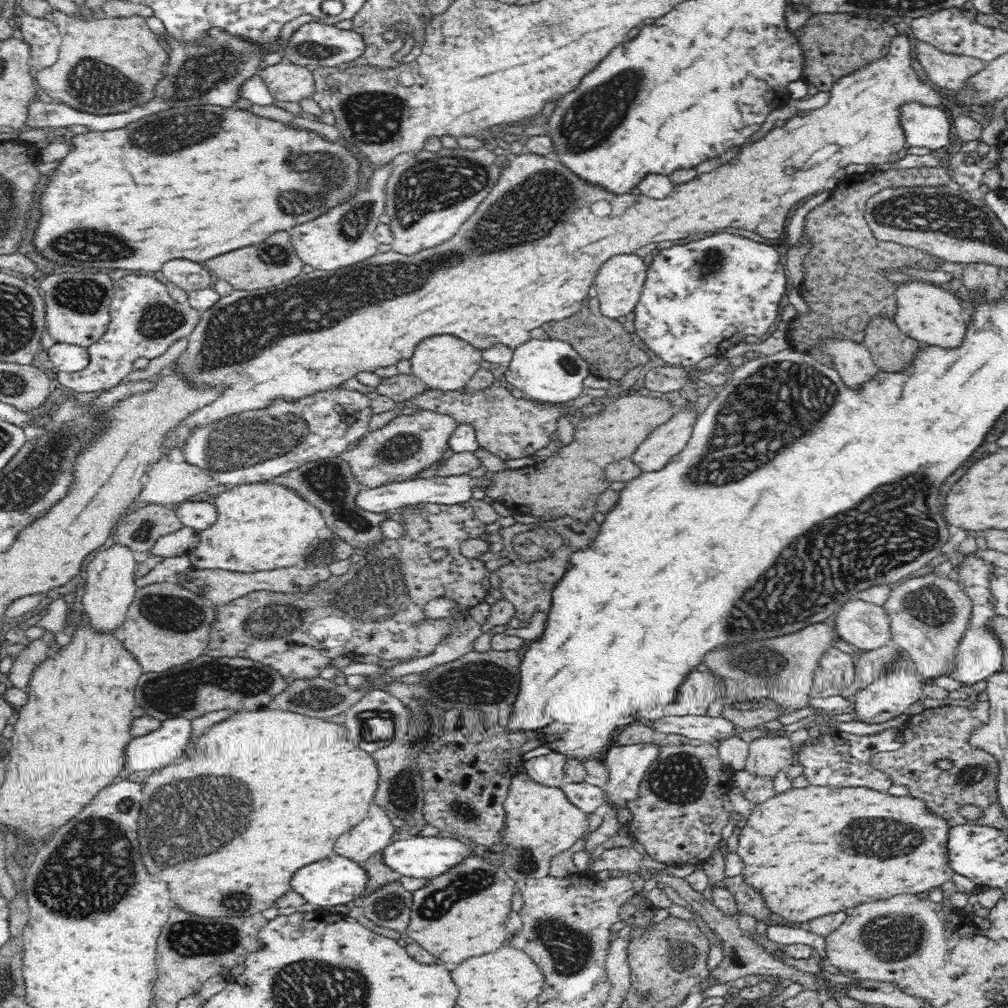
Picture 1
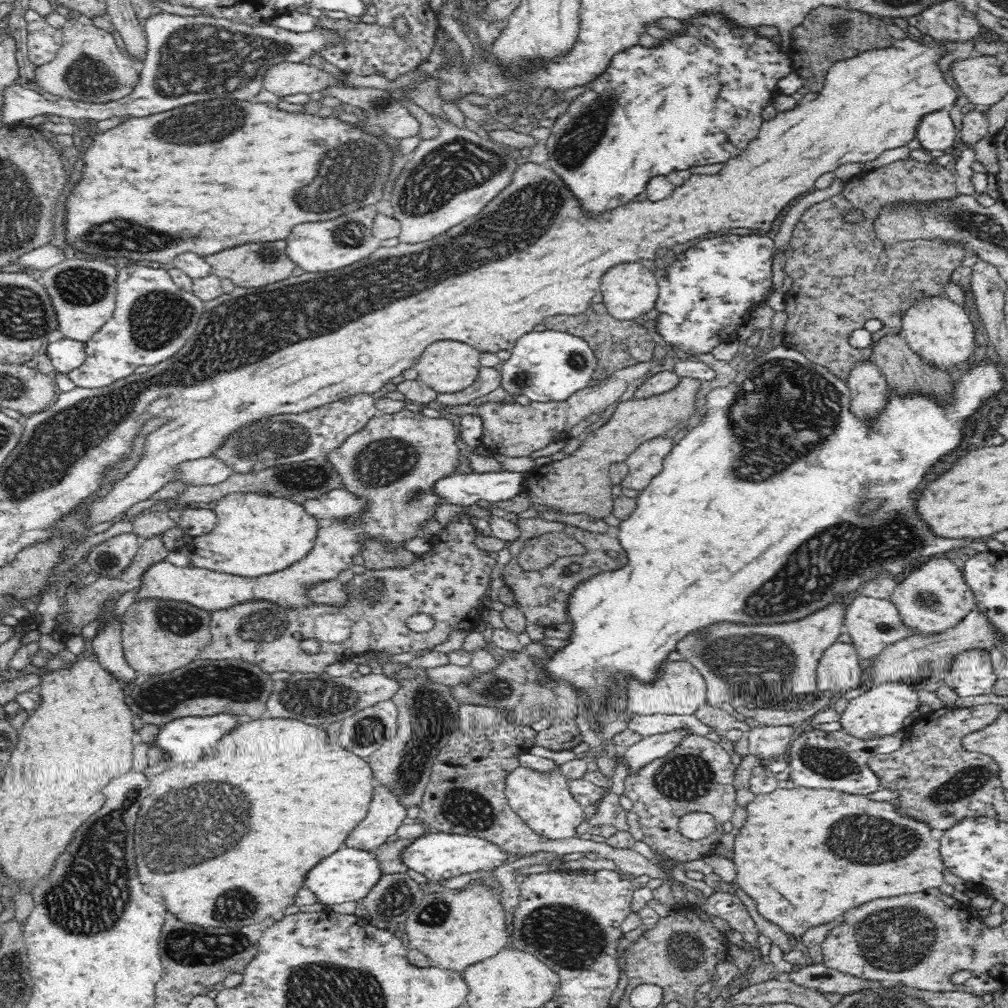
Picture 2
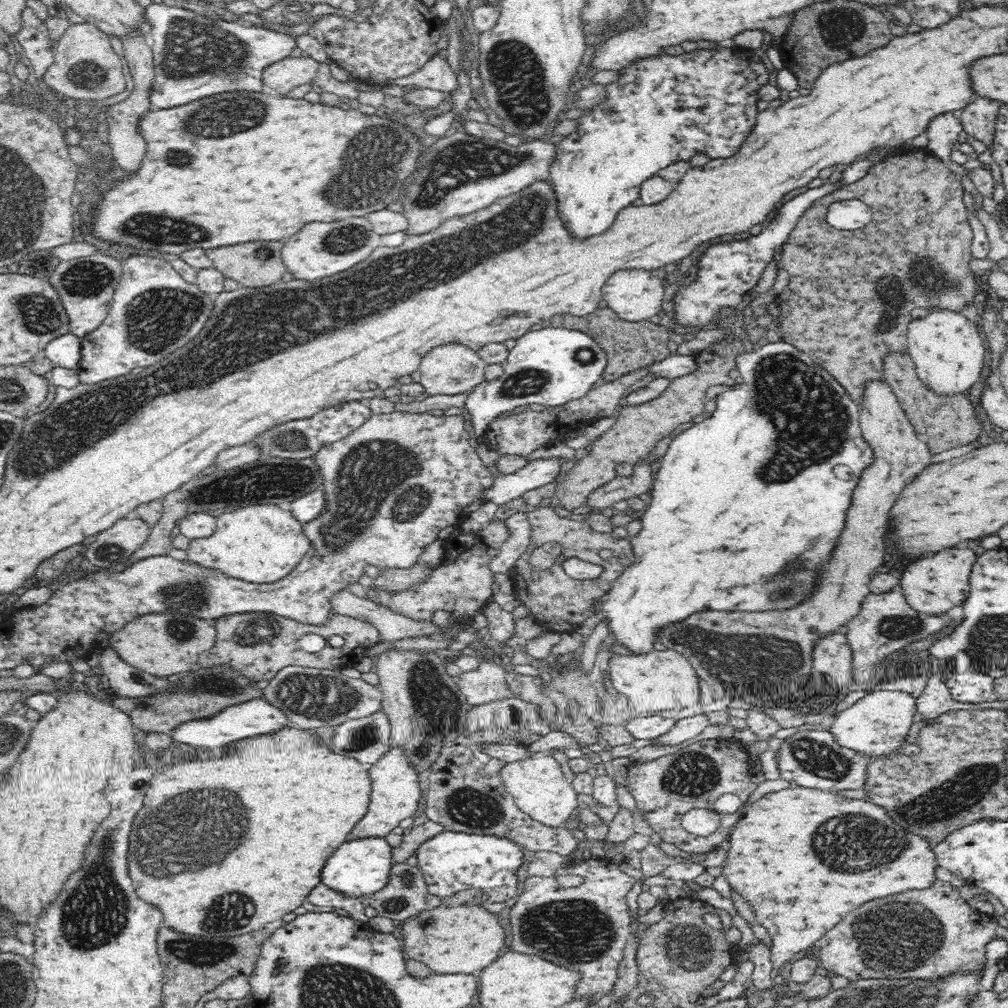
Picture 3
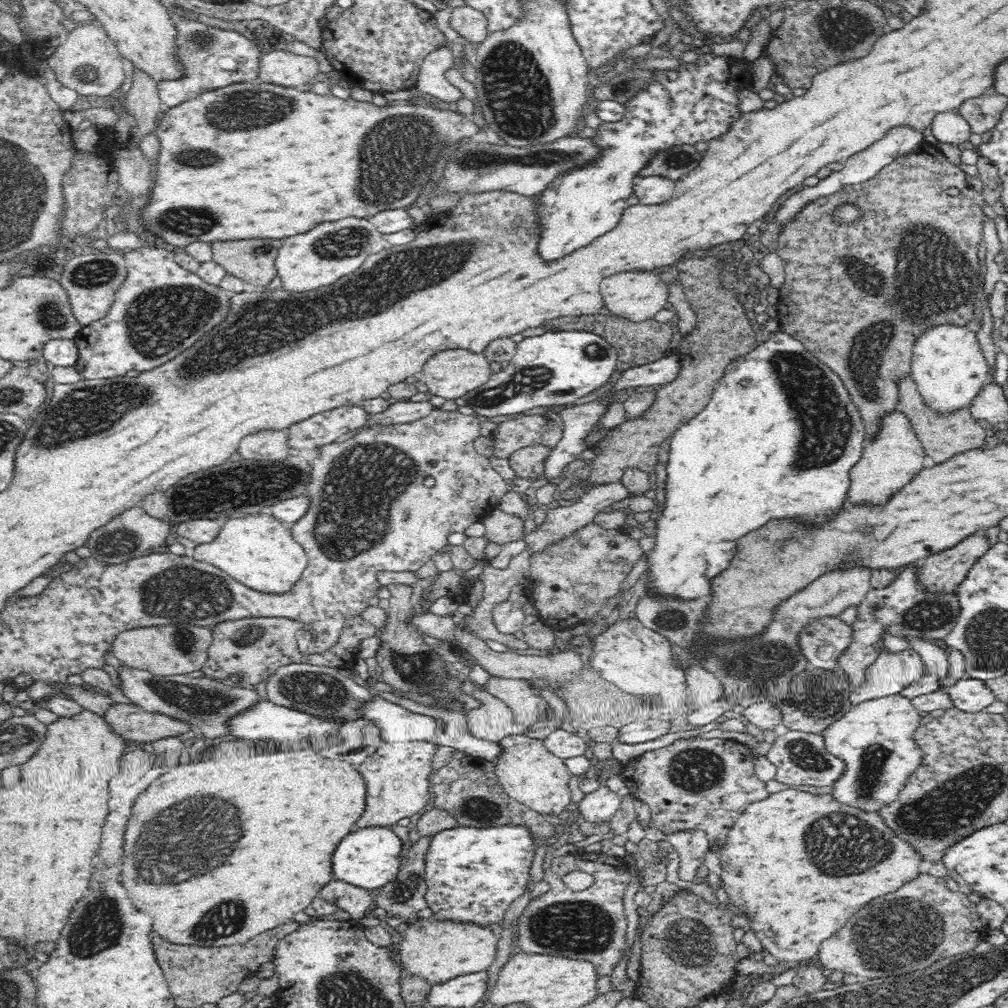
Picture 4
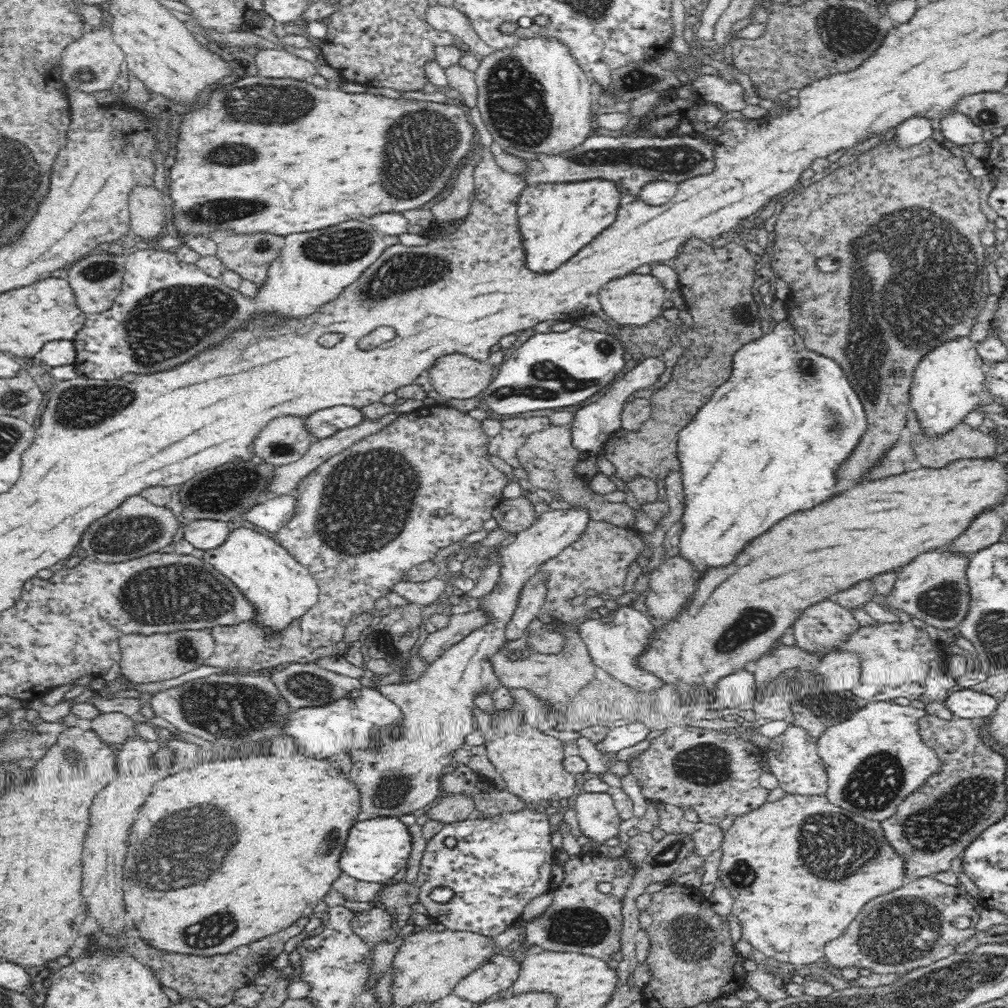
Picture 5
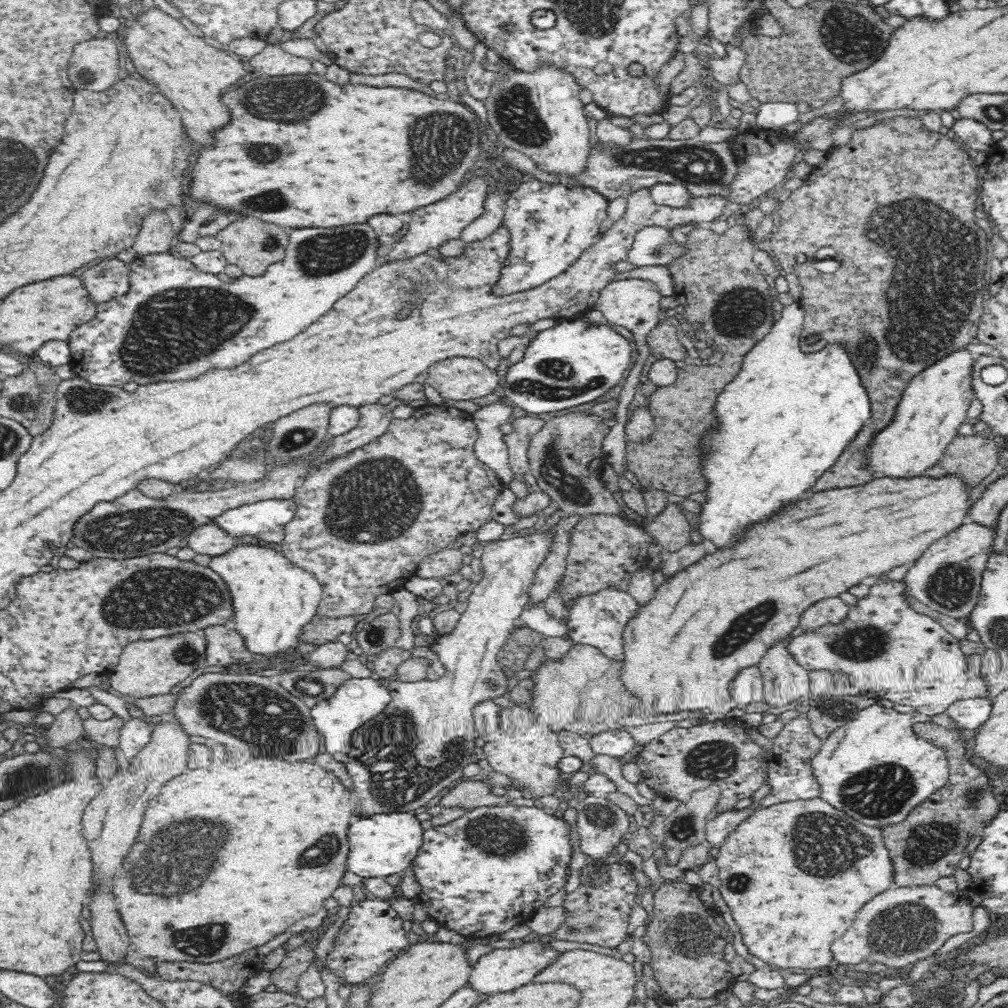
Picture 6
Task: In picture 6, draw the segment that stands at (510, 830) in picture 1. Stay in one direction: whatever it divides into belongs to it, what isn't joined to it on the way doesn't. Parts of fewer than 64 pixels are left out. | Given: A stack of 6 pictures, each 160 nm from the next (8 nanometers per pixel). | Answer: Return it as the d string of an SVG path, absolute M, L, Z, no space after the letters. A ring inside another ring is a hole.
M518 706L502 709L499 726L484 739L486 743L482 748L485 759L496 772L516 780L518 792L537 799L559 789L561 770L557 764L563 757L560 738L548 726L540 724L534 713Z

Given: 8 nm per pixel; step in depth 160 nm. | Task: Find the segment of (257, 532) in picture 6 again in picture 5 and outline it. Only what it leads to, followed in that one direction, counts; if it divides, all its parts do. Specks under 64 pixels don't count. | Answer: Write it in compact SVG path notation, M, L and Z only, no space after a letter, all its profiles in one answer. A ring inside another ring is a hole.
M289 495L269 496L252 505L250 510L240 513L240 520L262 528L266 532L278 532L292 516L295 500Z

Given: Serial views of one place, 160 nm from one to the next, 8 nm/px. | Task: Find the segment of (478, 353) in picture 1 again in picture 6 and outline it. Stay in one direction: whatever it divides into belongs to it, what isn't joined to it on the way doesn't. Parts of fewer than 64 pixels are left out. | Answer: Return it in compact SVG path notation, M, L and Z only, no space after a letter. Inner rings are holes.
M452 357L435 362L428 369L428 383L448 400L473 400L482 398L492 392L500 392L498 382L500 378L496 370L488 368L480 359L470 357Z

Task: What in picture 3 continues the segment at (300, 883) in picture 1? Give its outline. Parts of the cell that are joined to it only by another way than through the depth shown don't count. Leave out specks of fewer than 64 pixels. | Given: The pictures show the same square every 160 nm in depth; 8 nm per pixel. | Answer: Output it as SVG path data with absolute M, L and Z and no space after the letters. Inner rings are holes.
M380 835L358 837L342 843L342 846L328 858L322 872L322 883L346 895L365 898L382 890L388 884L394 864L392 846Z

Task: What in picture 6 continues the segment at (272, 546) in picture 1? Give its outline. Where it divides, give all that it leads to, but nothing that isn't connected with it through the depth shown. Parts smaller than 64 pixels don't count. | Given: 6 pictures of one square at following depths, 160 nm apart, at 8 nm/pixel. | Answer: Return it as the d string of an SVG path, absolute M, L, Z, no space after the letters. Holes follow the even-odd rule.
M241 543L234 546L234 548L230 550L230 552L222 554L222 556L212 557L208 567L212 569L214 572L216 572L218 576L222 577L223 582L225 583L227 589L229 590L230 597L232 597L232 609L233 609L233 618L230 623L230 627L233 630L236 630L237 634L240 634L240 637L244 639L245 649L249 653L252 653L254 656L266 658L267 662L268 661L284 662L289 661L288 657L292 656L293 652L298 652L298 650L300 650L300 646L302 646L302 644L305 644L307 642L305 638L303 638L305 636L306 626L312 623L313 619L316 617L316 614L318 614L319 605L321 604L323 598L322 585L315 576L312 576L312 574L310 574L310 572L296 566L295 564L292 564L292 562L290 562L283 554L279 554L270 546L266 547L246 543Z

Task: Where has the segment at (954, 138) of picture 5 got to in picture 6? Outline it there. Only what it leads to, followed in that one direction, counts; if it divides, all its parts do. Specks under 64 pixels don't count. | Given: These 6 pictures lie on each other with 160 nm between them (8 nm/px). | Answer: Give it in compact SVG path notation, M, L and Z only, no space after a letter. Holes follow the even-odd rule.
M956 117L951 130L956 133L958 141L973 153L988 152L995 146L993 131L977 120Z

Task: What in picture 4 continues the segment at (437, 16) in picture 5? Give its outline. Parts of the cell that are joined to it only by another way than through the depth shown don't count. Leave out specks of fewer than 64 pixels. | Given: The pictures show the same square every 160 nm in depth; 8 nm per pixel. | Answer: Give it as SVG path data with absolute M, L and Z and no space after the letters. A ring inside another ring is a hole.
M470 6L452 8L452 10L450 10L450 21L448 24L452 30L460 34L460 39L465 42L472 42L472 44L482 44L489 34L484 14Z

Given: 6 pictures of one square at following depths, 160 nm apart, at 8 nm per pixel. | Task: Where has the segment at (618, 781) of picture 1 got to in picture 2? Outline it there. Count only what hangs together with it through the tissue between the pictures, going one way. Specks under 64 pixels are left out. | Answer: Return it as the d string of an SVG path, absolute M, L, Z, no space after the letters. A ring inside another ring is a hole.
M674 730L674 732L644 737L637 744L630 746L630 749L620 750L618 756L621 762L628 764L630 771L635 771L680 747L689 735L691 730Z

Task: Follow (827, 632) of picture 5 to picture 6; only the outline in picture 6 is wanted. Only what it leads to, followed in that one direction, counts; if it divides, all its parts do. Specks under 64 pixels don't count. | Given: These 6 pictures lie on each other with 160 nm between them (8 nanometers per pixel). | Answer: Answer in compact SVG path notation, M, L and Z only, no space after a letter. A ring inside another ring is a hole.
M838 596L836 598L826 598L816 602L814 606L804 610L799 620L799 626L803 631L816 630L824 624L838 623L846 618L848 614L848 604L844 604Z

